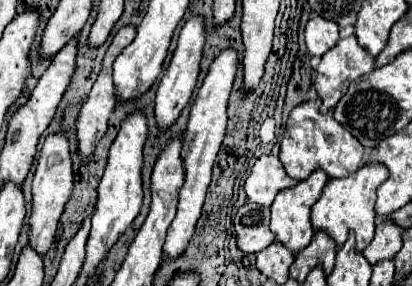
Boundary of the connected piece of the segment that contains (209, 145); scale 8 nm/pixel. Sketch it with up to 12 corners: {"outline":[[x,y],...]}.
{"outline":[[235,48],[215,56],[185,130],[185,184],[163,250],[177,258],[201,214],[227,130]]}

